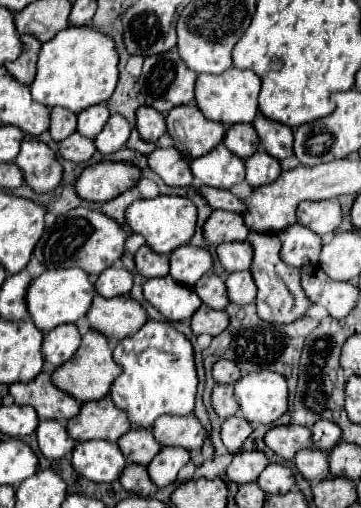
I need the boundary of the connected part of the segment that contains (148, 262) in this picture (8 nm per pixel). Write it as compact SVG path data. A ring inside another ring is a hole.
M142 245L136 251L134 263L136 263L136 271L146 279L168 275L168 255L158 255L148 245Z

